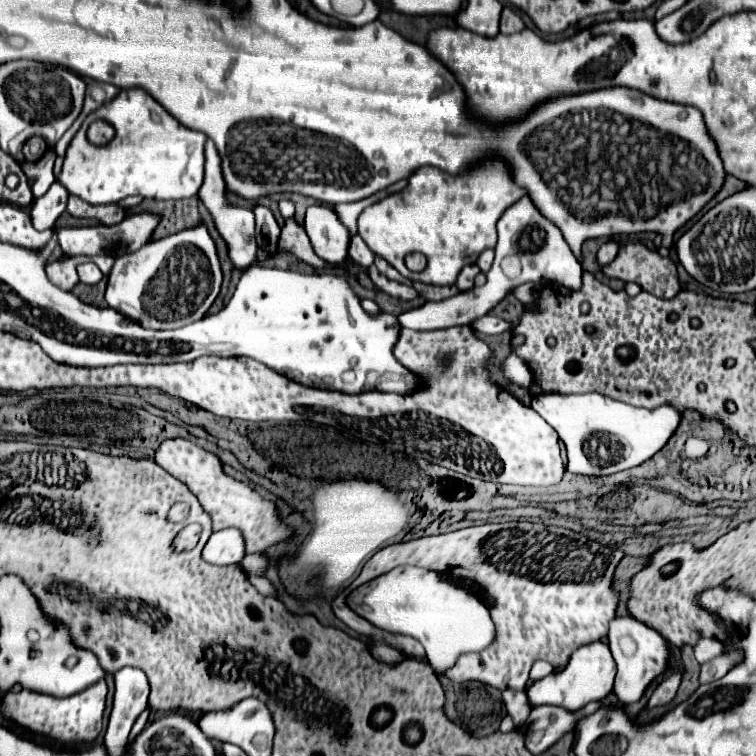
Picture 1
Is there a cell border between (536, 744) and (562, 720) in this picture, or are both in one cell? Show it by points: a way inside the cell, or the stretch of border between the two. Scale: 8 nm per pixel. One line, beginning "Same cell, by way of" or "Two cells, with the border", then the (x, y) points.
Same cell, by way of (540, 746)

